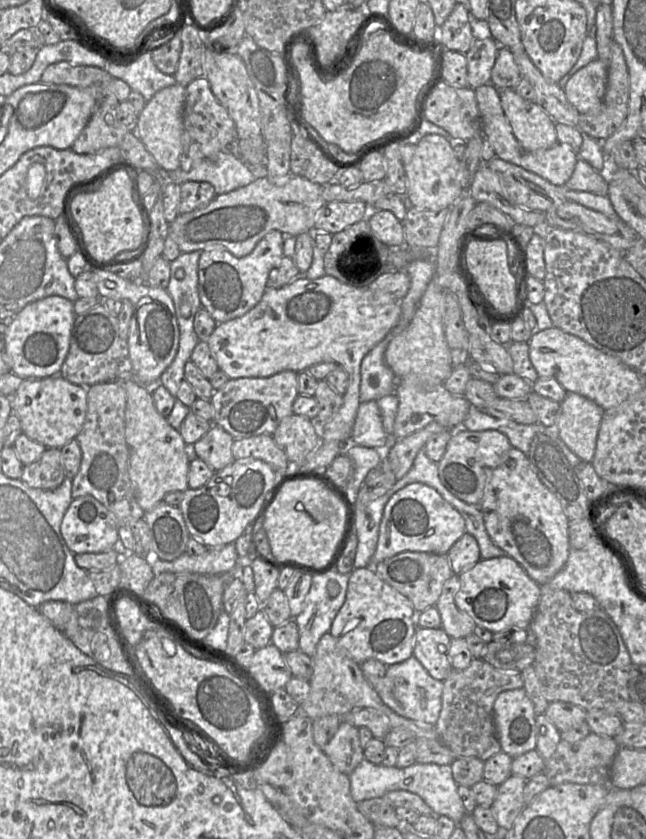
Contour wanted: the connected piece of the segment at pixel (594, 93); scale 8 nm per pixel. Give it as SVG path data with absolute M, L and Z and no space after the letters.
M595 59L558 83L567 100L580 113L597 111L606 91L608 72L599 59Z

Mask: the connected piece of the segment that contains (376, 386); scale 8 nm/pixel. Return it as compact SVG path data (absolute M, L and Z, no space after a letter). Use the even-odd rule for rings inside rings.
M388 338L377 344L362 360L360 401L377 401L395 393L398 380L384 361Z

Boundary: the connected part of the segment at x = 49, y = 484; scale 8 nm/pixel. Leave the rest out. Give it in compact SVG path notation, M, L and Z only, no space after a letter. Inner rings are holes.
M47 448L39 460L24 466L20 480L32 488L55 490L66 478L60 450Z

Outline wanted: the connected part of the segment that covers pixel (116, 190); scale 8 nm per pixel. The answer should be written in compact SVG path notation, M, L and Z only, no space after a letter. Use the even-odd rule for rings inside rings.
M117 171L107 178L99 190L76 195L67 202L64 213L79 240L89 253L100 261L122 254L141 251L147 242L145 212L138 202L135 177L125 171ZM139 217L142 217L140 221Z

